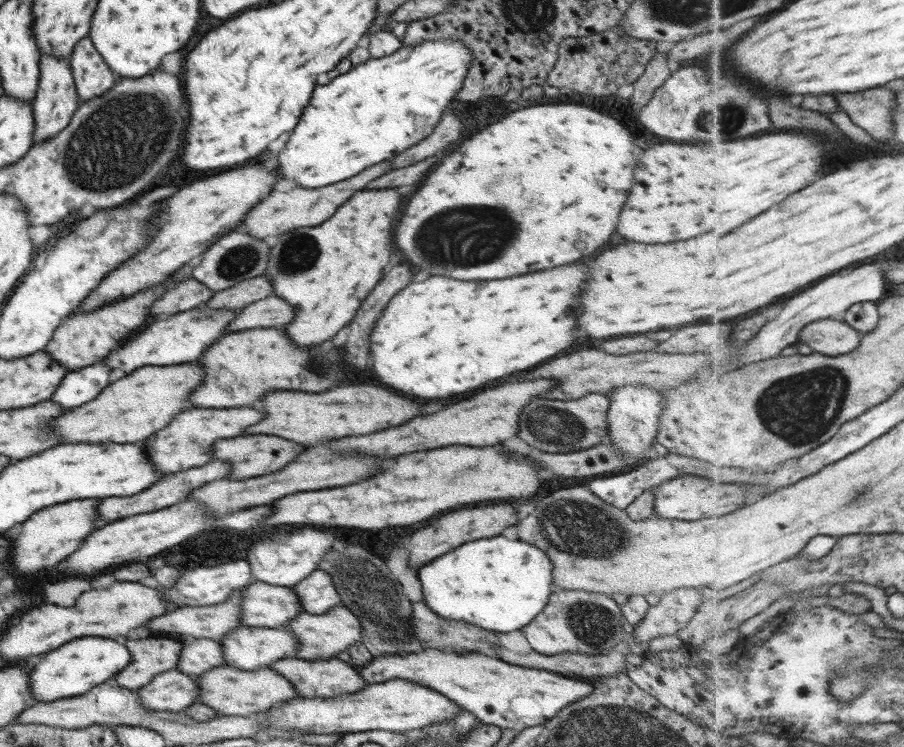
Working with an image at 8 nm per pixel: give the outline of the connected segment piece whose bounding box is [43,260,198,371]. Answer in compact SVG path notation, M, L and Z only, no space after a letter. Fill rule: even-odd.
M194 260L193 266L189 266L189 264L182 266L172 274L170 279L164 280L162 284L156 284L156 286L152 286L148 290L140 290L140 292L136 292L132 296L126 296L122 300L112 302L113 304L102 305L103 308L99 310L79 314L72 313L56 328L52 338L43 350L52 356L52 360L66 366L68 371L75 371L85 366L103 362L112 349L120 346L120 343L124 343L132 334L140 330L140 326L148 320L148 316L152 315L152 301L162 297L164 291L168 287L176 285L178 281L193 278L192 271L194 271L197 262L198 260ZM187 273L189 273L189 276L186 276Z

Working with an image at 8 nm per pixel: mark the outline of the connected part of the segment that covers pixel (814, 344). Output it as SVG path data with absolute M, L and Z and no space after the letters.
M820 319L806 326L800 332L798 340L808 344L815 352L842 356L860 348L864 333L854 329L846 321Z

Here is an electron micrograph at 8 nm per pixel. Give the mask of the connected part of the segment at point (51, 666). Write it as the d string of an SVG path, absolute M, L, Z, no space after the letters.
M80 638L46 653L29 670L29 688L37 703L50 703L59 699L84 695L90 688L110 680L130 664L128 650L110 638Z

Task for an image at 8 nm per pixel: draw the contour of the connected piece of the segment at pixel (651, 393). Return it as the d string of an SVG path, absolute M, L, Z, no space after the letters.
M626 385L606 394L610 398L608 407L608 438L604 444L610 444L620 456L624 456L629 465L643 457L642 452L648 450L656 442L660 412L664 410L664 396L646 385Z

